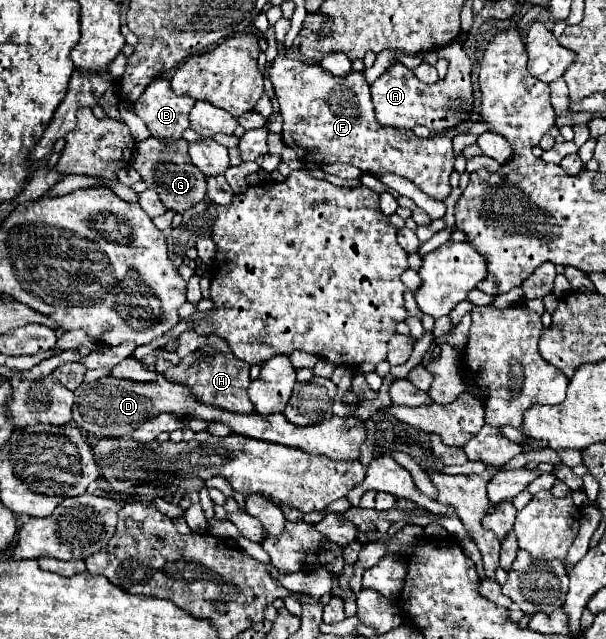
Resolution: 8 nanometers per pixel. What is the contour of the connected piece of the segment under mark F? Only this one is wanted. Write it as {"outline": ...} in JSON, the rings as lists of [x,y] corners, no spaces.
{"outline":[[[278,55],[268,67],[268,79],[272,81],[280,113],[284,119],[282,139],[284,143],[296,151],[298,159],[304,163],[350,163],[362,171],[370,173],[396,173],[414,181],[424,193],[432,195],[434,199],[446,199],[450,193],[448,177],[454,171],[454,151],[452,139],[448,135],[434,135],[428,139],[418,139],[410,129],[400,127],[382,127],[374,117],[374,107],[370,99],[370,87],[362,73],[352,71],[346,77],[330,75],[330,71],[322,71],[318,65],[306,65],[296,59],[288,59],[286,55]]]}

